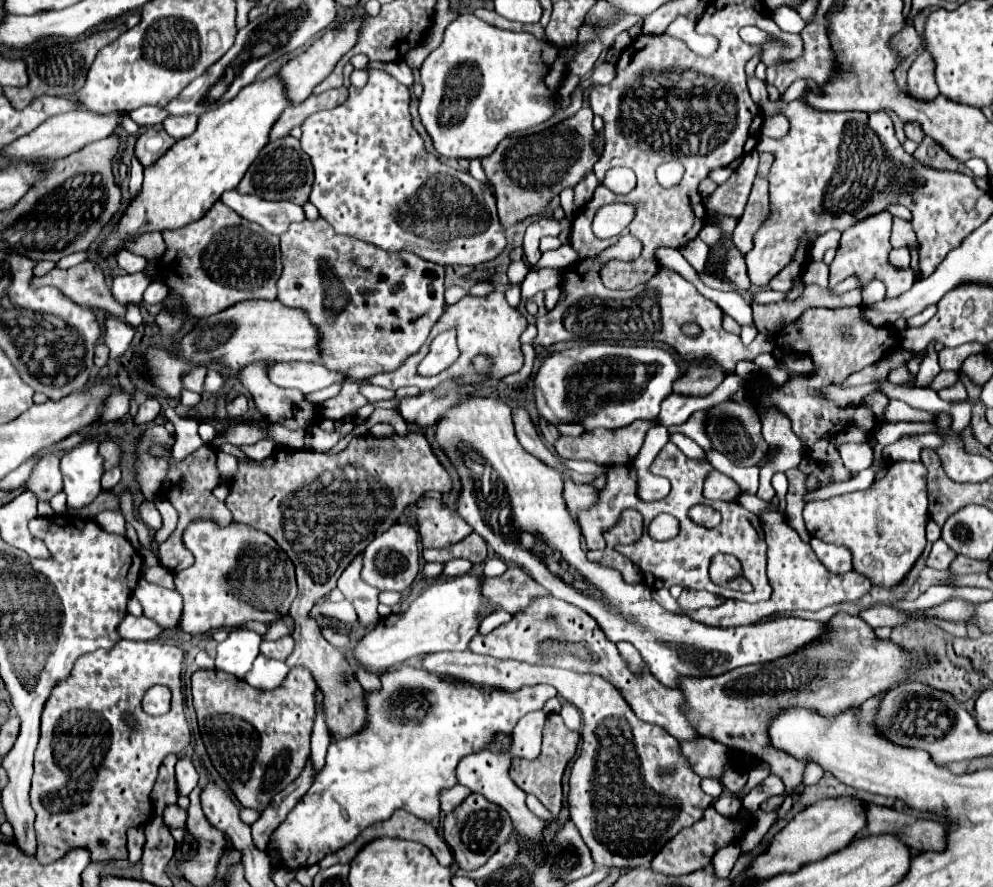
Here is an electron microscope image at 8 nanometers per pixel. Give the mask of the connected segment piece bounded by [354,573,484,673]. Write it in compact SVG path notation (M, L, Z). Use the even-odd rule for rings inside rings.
M474 573L436 581L424 593L420 593L406 611L392 613L390 617L380 619L376 629L356 643L354 659L360 661L366 669L382 673L384 669L396 667L398 663L416 655L468 649L470 639L478 633L480 627L478 615L484 605L482 581L484 577L478 577Z

